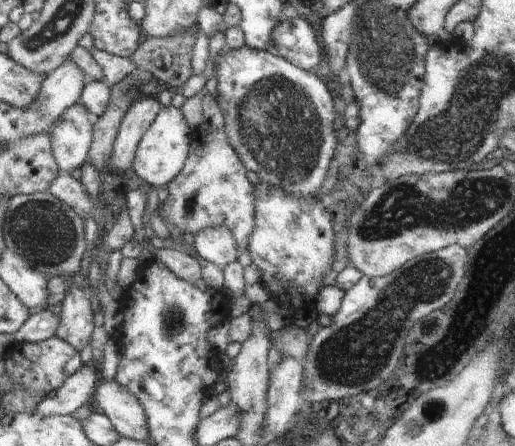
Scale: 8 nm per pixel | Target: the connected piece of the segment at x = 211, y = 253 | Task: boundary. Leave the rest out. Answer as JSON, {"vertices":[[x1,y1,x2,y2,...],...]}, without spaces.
{"vertices":[[225,226,204,227,193,236,197,254,212,264,221,268,236,261,234,235]]}

